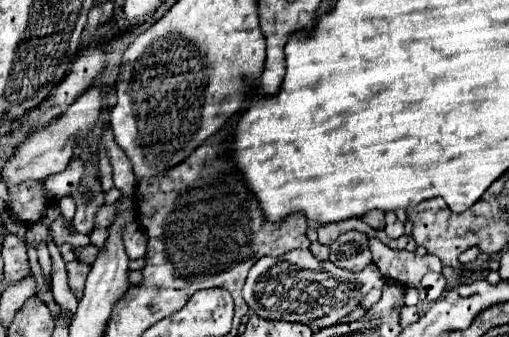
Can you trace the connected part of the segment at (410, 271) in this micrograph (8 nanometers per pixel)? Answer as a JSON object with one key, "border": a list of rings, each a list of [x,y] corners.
{"border":[[[369,239],[369,249],[373,253],[373,263],[379,267],[383,277],[403,287],[419,287],[425,273],[441,273],[443,269],[441,261],[433,255],[417,257],[415,253],[405,249],[391,249],[377,239]]]}

